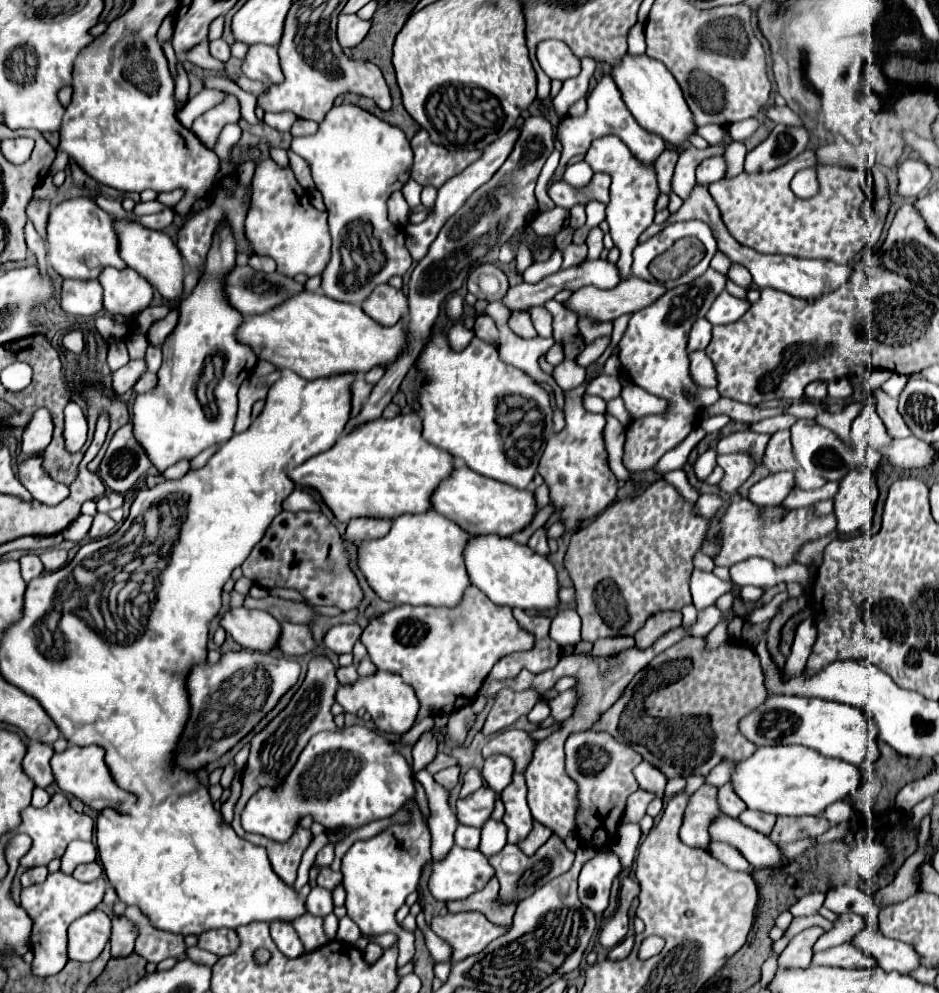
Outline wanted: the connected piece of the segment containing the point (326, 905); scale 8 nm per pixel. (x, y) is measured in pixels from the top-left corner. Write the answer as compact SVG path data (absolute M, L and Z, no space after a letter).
M313 886L307 900L305 900L307 912L313 916L327 916L333 912L333 900L331 900L331 892L327 888L321 886Z

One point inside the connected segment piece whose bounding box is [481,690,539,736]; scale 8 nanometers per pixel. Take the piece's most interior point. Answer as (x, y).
(508, 706)

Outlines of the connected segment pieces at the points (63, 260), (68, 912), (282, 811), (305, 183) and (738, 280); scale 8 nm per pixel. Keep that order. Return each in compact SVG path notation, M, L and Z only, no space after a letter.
M71 198L59 202L47 220L47 260L51 268L63 278L93 280L105 266L125 268L125 262L117 254L117 238L113 232L113 218L103 212L89 198Z
M53 872L47 876L45 882L23 888L21 890L21 908L29 914L33 920L31 928L31 952L33 952L33 962L31 962L31 972L35 976L53 976L63 970L67 962L67 928L73 920L79 916L95 910L99 902L103 900L105 894L105 878L97 878L93 882L79 882L71 874Z
M355 724L339 732L313 736L277 788L259 788L249 798L241 814L241 826L245 832L287 842L305 816L311 816L327 832L343 826L355 830L373 820L391 818L413 796L411 766L395 742Z
M289 150L289 165L299 184L301 184L305 190L310 189L308 192L313 192L316 188L311 176L309 164L307 164L301 156L297 156L297 154L293 154L293 152Z
M733 264L733 266L729 268L727 276L729 276L735 284L739 284L739 286L751 286L751 274L749 274L749 270L747 270L745 266L741 266L741 264Z

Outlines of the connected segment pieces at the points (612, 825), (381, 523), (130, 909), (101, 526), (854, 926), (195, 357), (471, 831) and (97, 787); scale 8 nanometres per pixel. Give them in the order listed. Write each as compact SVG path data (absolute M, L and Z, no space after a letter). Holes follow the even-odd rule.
M577 732L571 734L565 742L567 754L567 774L579 784L579 816L577 816L577 834L585 846L603 848L609 846L615 838L619 820L625 810L625 802L631 792L639 790L637 780L633 778L633 768L641 762L641 756L633 748L619 744L607 732Z
M353 518L347 524L347 538L351 542L381 538L389 532L389 528L391 528L391 520L385 520L385 518Z
M127 906L125 914L139 928L139 938L135 942L135 952L141 954L147 962L157 964L165 958L175 958L175 960L185 960L187 958L187 946L183 942L181 934L173 934L173 932L165 932L165 930L155 928L149 922L149 918L137 906Z
M97 514L95 520L93 520L93 526L91 526L91 530L89 530L89 538L91 538L91 540L105 538L105 536L109 536L109 534L113 532L115 526L117 526L117 524L113 522L113 518L111 518L109 514Z
M839 914L839 918L833 922L833 928L829 932L825 932L813 946L813 950L825 950L837 944L845 944L849 942L859 930L861 930L863 918L857 914Z
M197 284L195 290L181 302L179 324L163 344L163 364L157 372L157 386L145 394L137 394L133 400L133 414L131 414L133 436L159 472L167 470L179 460L191 460L205 448L221 444L233 436L233 424L237 414L237 390L241 382L253 374L253 368L257 364L257 358L253 356L251 348L245 348L245 344L239 344L235 340L235 330L243 322L243 316L239 312L233 312L233 308L229 308L225 302L221 302L219 286L221 284ZM213 356L219 356L223 360L223 376L213 390L215 406L209 408L201 404L197 396L197 384L205 370L207 360Z
M463 824L457 826L455 830L455 846L461 848L477 848L479 844L479 828L465 828Z
M97 744L91 746L67 746L61 754L55 754L51 758L51 768L53 768L53 776L57 786L65 792L65 794L73 794L75 798L79 798L85 806L101 812L105 808L113 808L121 814L131 814L135 808L137 798L125 790L121 790L115 780L111 778L111 772L103 760L105 750Z

